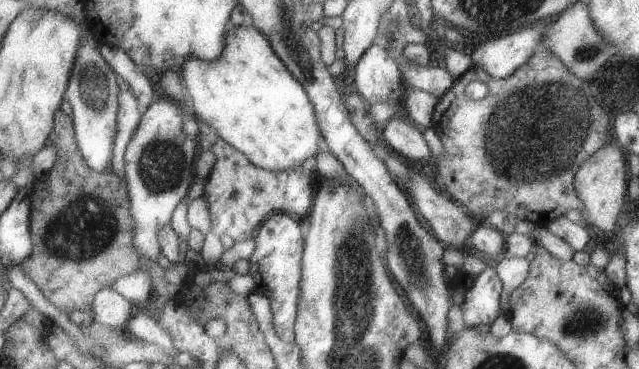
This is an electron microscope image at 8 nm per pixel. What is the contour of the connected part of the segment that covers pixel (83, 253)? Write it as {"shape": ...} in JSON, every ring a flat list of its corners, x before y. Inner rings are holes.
{"shape":[[63,109,56,116,55,132,51,135,49,145,57,147,58,157,50,170,51,174,43,176,43,186,30,194,34,206,32,229,36,247,35,254,22,267,46,293,46,297,61,310,69,314,80,310,93,312,99,292,111,287,117,279,141,269,142,254,136,244,137,228,130,188,127,180,114,168,99,172,89,164,78,141,75,119]]}

